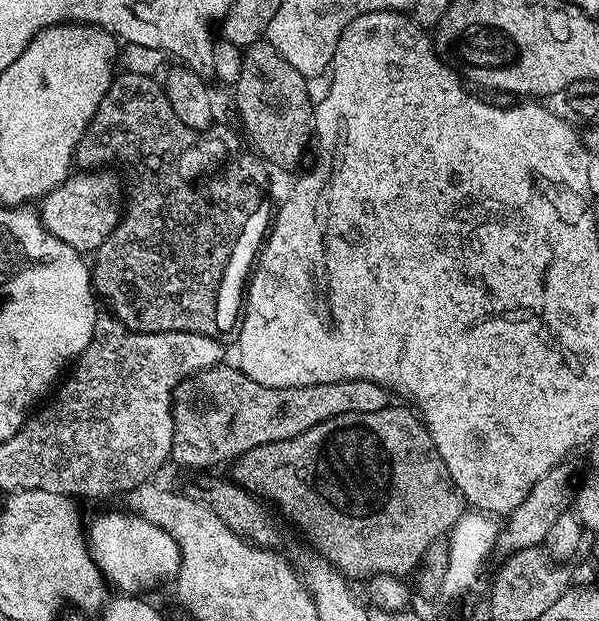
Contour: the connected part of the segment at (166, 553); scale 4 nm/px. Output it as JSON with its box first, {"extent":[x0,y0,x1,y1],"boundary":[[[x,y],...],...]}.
{"extent":[87,510,181,597],"boundary":[[[128,510],[109,511],[101,515],[87,527],[89,554],[97,563],[97,568],[110,584],[118,587],[118,592],[129,597],[137,597],[141,591],[149,591],[160,585],[164,579],[172,580],[181,568],[181,550],[176,541],[159,525],[147,521],[142,515]]]}

